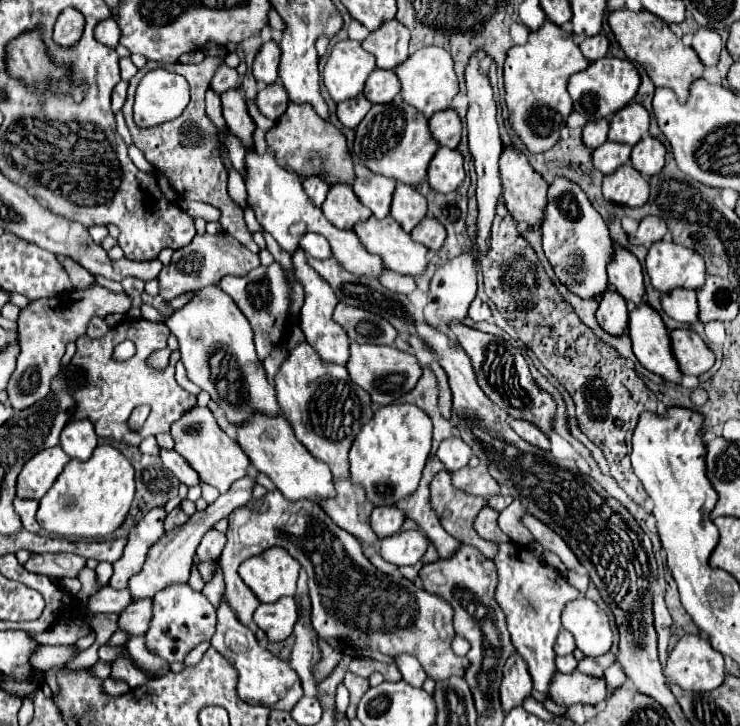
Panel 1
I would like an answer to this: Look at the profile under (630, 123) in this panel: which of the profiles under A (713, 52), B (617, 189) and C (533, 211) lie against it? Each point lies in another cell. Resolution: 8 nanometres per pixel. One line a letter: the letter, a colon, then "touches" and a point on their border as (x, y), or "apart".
A: apart
B: apart
C: apart

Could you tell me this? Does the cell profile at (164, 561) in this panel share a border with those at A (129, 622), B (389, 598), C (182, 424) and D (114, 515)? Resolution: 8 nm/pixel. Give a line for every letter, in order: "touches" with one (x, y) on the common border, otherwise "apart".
A: touches (142, 598)
B: touches (239, 506)
C: touches (233, 482)
D: apart

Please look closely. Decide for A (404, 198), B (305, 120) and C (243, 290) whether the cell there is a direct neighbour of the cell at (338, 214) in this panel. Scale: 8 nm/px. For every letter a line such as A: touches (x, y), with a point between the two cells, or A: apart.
A: apart
B: touches (339, 182)
C: apart

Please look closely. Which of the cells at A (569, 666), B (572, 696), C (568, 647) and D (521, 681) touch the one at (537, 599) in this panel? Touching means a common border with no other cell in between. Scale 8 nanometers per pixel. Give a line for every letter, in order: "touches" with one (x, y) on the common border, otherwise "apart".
A: touches (556, 663)
B: touches (551, 682)
C: touches (555, 642)
D: touches (527, 667)

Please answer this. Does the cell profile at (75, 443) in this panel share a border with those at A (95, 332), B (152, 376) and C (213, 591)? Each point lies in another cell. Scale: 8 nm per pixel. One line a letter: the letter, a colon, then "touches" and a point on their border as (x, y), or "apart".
A: apart
B: touches (90, 422)
C: apart

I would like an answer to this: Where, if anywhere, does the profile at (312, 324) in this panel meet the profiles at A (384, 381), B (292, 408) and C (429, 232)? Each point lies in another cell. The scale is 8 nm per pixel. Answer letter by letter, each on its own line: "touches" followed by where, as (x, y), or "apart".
A: touches (349, 353)
B: touches (320, 357)
C: apart

